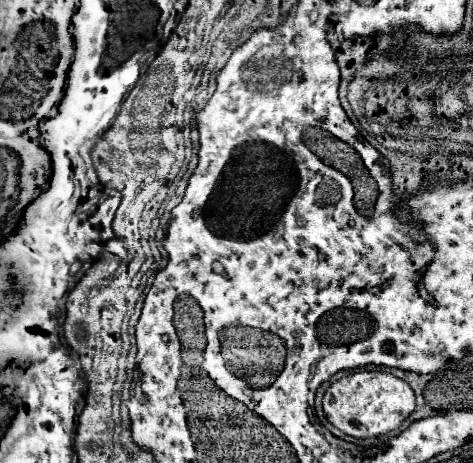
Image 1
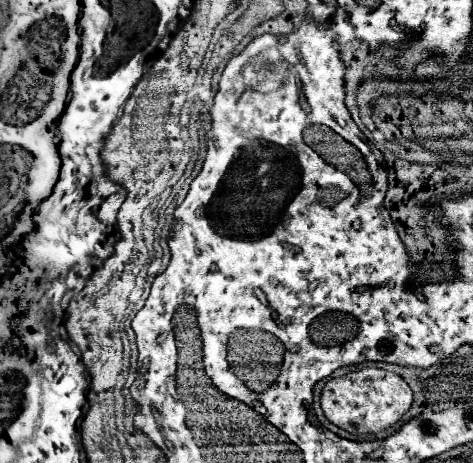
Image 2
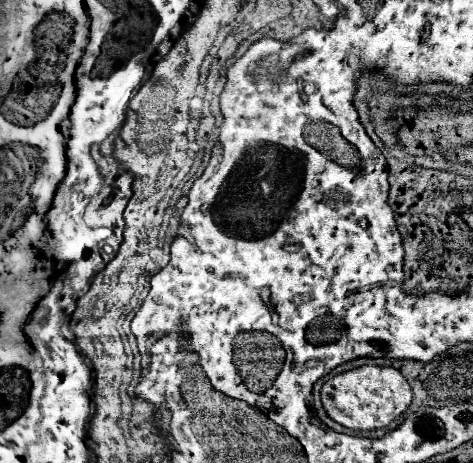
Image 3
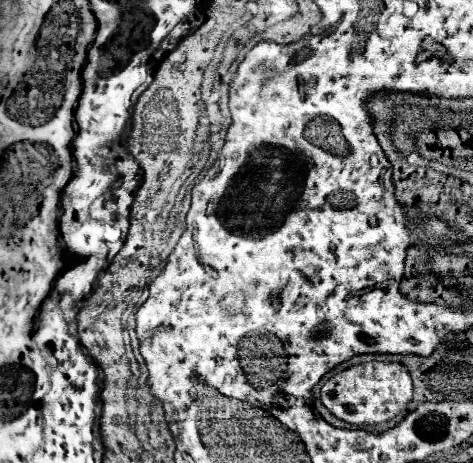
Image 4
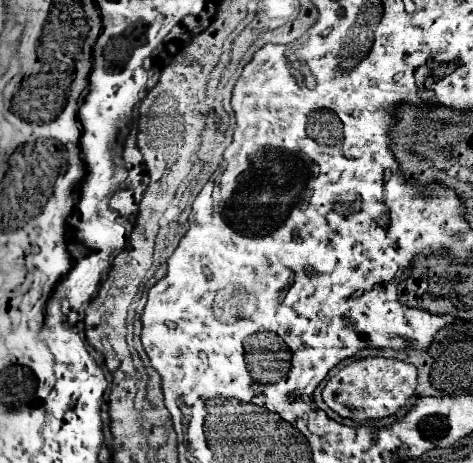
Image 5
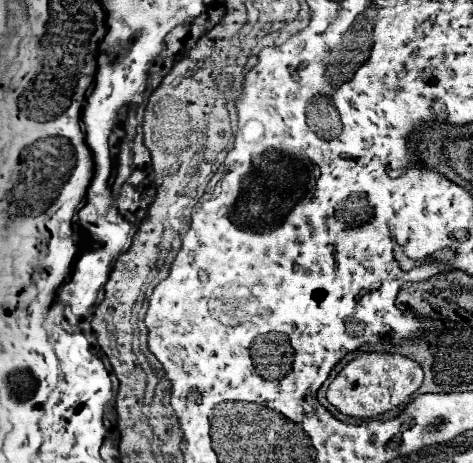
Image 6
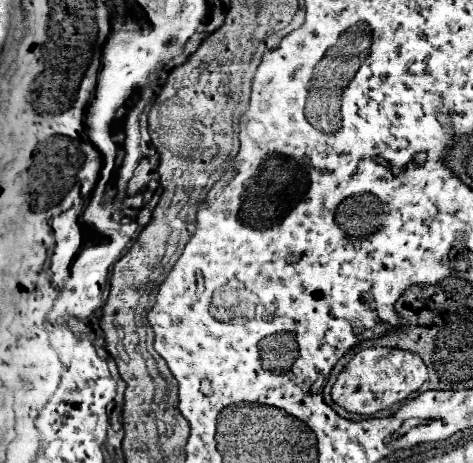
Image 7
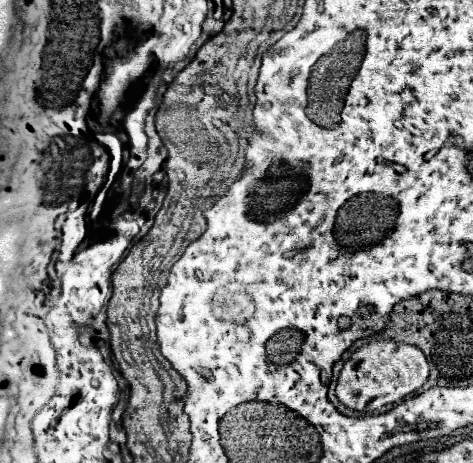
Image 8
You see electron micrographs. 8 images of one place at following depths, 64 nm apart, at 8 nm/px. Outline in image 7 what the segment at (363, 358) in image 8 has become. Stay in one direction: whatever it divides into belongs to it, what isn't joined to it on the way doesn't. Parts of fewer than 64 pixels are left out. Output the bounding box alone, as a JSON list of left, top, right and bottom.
[330,348,428,416]

